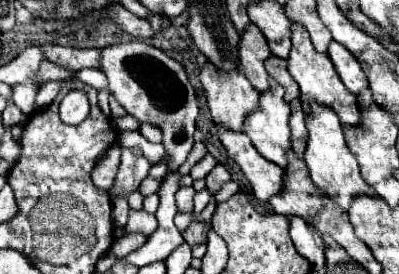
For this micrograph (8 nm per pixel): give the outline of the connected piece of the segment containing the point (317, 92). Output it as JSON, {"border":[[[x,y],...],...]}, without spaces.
{"border":[[[292,23],[292,51],[286,61],[288,61],[290,75],[294,77],[294,81],[300,87],[300,101],[302,101],[304,111],[306,111],[310,99],[314,99],[316,103],[322,103],[322,105],[334,109],[334,113],[340,117],[342,125],[358,125],[360,123],[360,109],[356,103],[356,95],[348,93],[348,89],[344,89],[344,83],[340,81],[330,57],[326,53],[316,53],[316,49],[308,37],[308,31],[304,31],[302,25]]]}

